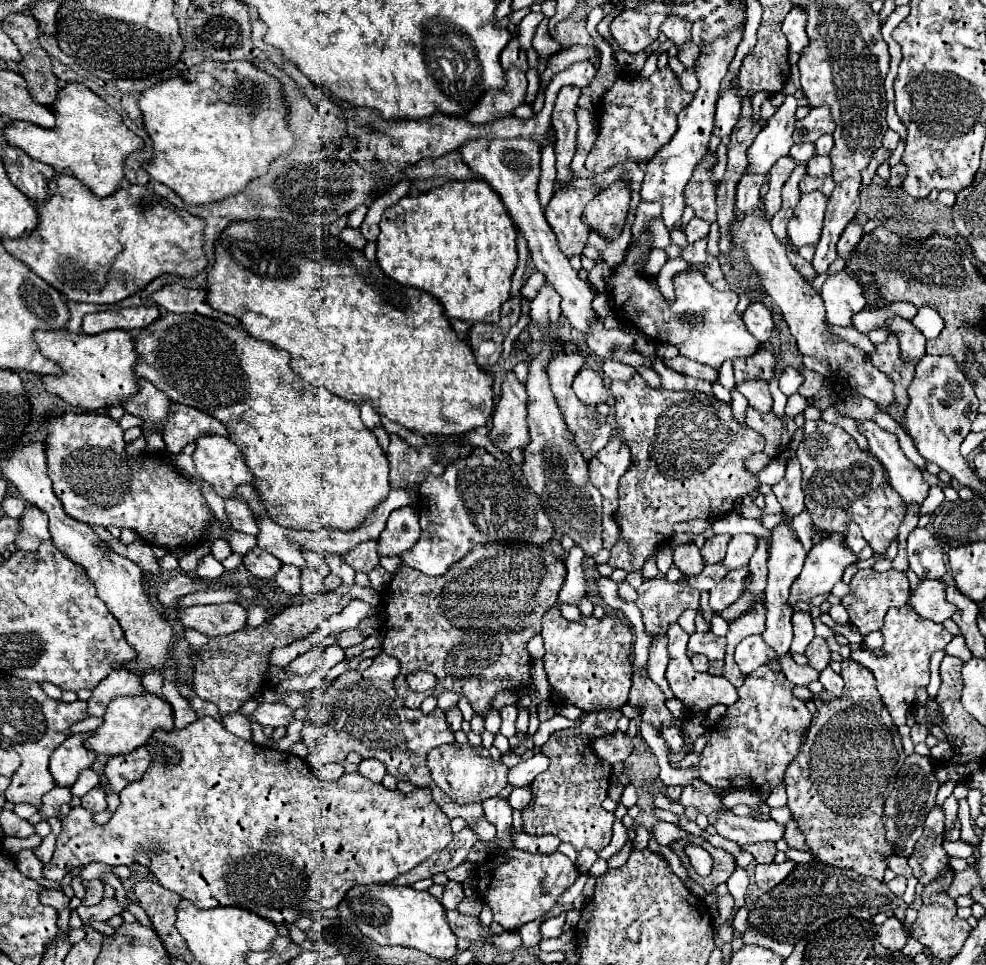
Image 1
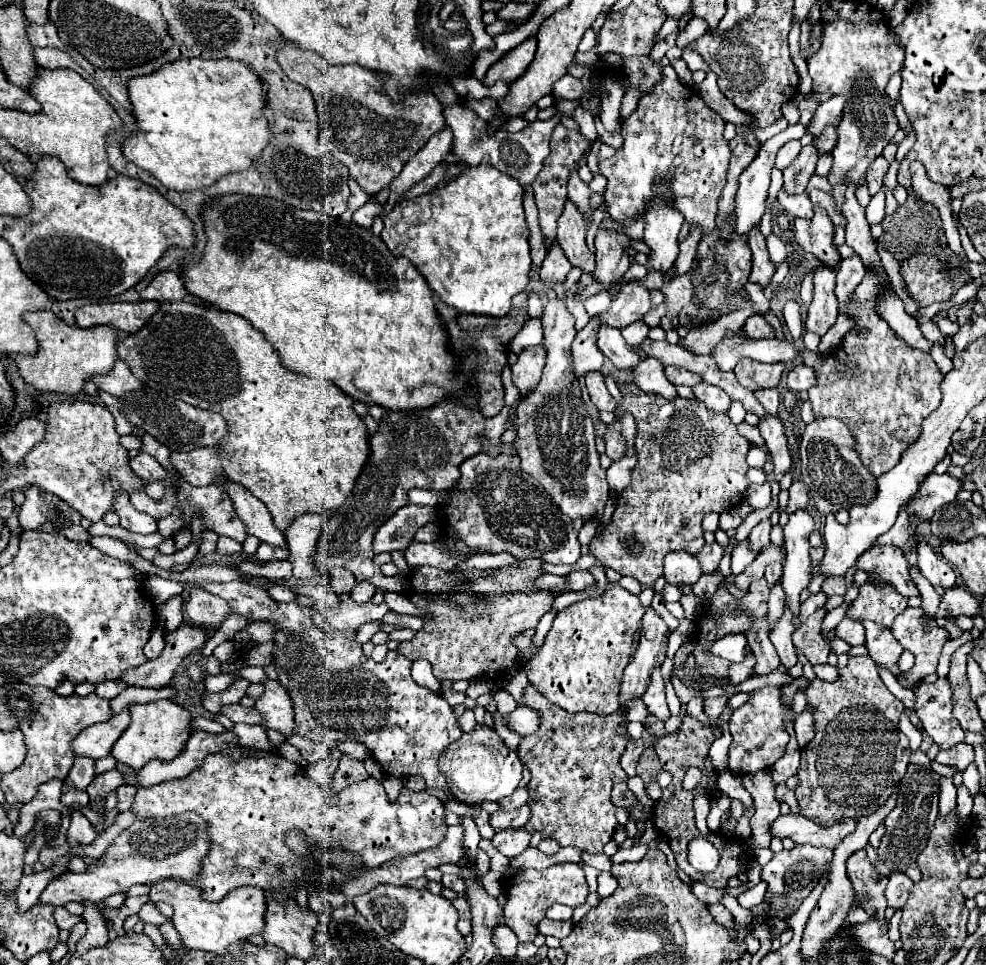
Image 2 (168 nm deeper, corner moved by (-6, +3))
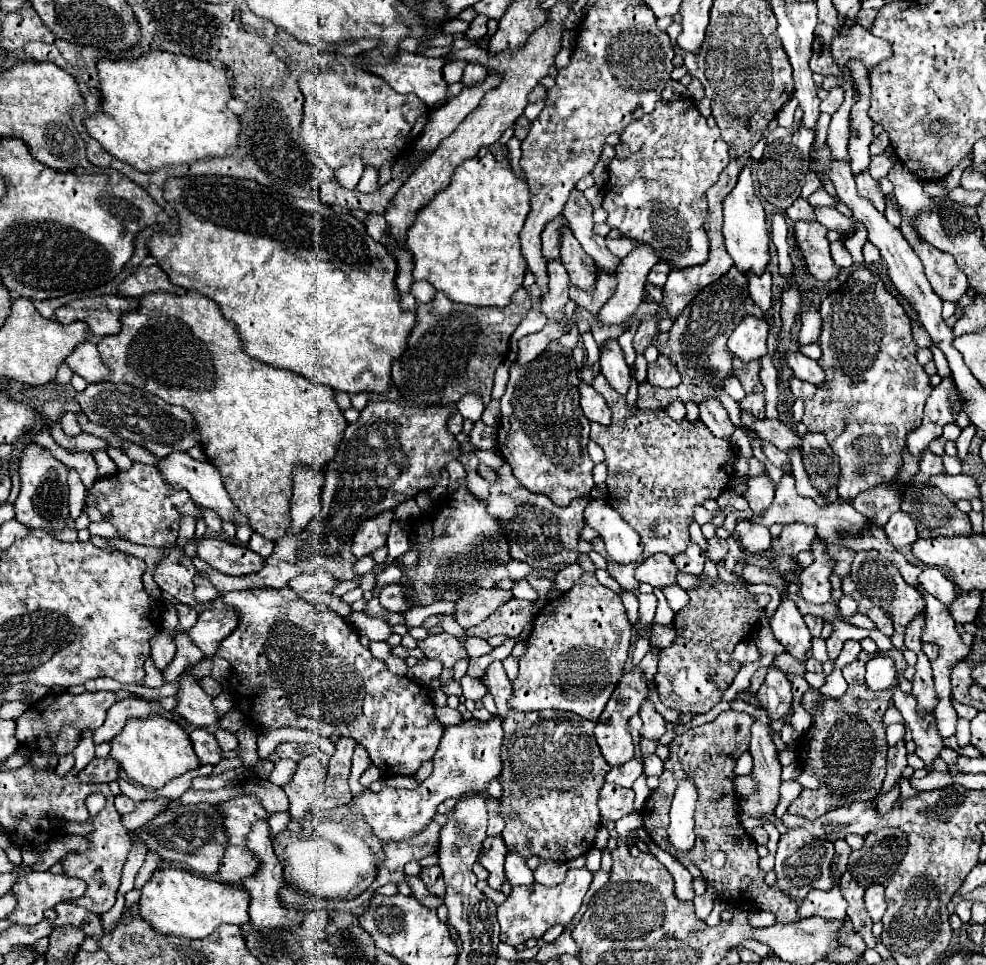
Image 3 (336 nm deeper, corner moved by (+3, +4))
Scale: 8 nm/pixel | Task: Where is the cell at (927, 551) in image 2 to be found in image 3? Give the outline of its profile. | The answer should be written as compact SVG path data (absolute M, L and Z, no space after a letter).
M924 568L924 572L920 574L920 584L928 594L938 598L946 606L950 606L956 598L954 584L936 568Z

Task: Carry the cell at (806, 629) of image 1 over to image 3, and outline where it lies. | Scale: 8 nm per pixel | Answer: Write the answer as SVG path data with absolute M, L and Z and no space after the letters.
M814 538L810 544L814 562L802 570L800 580L800 596L810 602L810 604L838 604L838 601L833 599L831 592L832 586L828 582L828 576L832 574L834 568L834 558L826 552L826 544L822 538Z

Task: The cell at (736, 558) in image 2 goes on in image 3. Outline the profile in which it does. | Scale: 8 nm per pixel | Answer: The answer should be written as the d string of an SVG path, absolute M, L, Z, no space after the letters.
M746 520L736 524L736 532L740 534L742 546L748 554L756 554L760 550L768 550L770 548L770 530L766 526L752 526Z

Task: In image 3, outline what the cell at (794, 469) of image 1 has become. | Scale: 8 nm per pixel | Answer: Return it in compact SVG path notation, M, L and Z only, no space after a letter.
M784 598L770 620L770 628L774 638L792 654L796 660L806 662L806 652L810 650L810 632L804 624L802 614L798 612L796 604L790 598Z

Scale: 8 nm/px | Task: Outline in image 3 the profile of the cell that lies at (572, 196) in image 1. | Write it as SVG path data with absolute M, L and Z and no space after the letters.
M564 228L562 232L562 248L560 248L560 258L564 262L566 272L570 274L570 282L582 290L594 290L596 282L596 264L592 256L584 252L584 248L570 236L570 228Z

